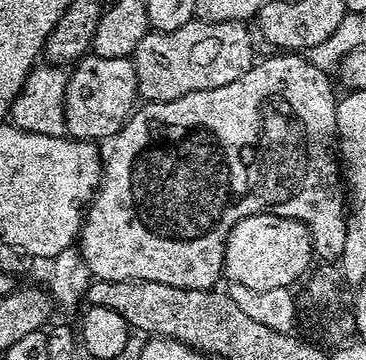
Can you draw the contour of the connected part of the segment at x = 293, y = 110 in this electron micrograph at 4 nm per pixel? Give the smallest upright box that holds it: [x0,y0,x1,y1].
[77,51,347,290]

